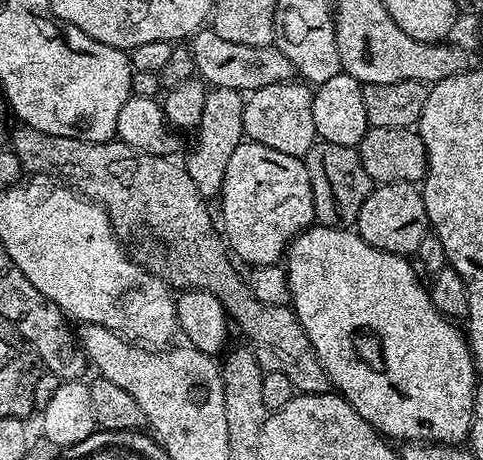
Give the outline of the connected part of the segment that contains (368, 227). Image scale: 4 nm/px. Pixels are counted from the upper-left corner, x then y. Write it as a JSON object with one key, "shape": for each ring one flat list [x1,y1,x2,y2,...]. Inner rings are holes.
{"shape":[[393,181,387,185,375,184,368,199,364,199,364,207,360,207,356,226,356,231,372,247,403,255,417,254,420,239,424,239,429,229,430,220,424,211,421,188,412,181]]}

